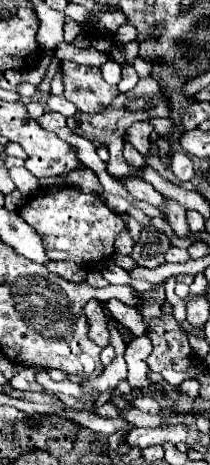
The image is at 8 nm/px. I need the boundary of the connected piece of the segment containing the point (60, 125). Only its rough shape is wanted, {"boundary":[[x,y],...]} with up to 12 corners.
{"boundary":[[44,113],[40,127],[58,133],[66,143],[74,141],[68,133],[66,117],[60,113]]}

